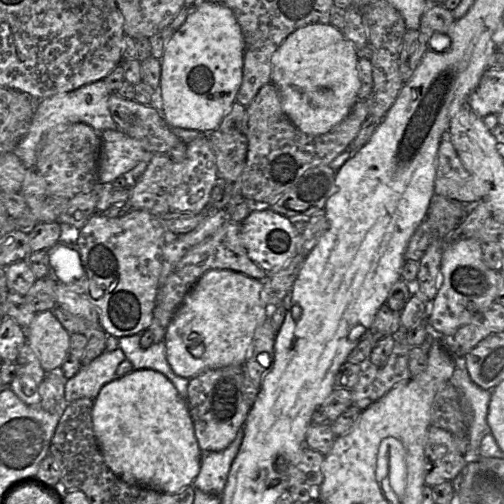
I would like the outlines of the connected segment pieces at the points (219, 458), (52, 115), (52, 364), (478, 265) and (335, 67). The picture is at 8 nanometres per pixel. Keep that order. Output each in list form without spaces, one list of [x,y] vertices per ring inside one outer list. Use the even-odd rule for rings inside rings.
[[[244,425],[241,427],[234,440],[221,451],[201,451],[200,471],[191,486],[201,491],[221,496],[228,473],[244,438]]]
[[[98,80],[73,91],[41,99],[37,104],[27,134],[17,144],[13,152],[26,169],[35,170],[37,148],[42,137],[58,125],[85,123],[98,133],[105,130],[118,130],[119,127],[113,120],[108,106],[108,98],[111,93],[104,80]]]
[[[52,310],[38,312],[25,328],[26,340],[45,372],[58,371],[69,355],[70,333]]]
[[[475,238],[457,241],[442,252],[441,283],[428,322],[440,336],[450,336],[458,328],[468,325],[475,314],[487,309],[497,295],[499,271],[487,267],[483,260],[482,244]]]
[[[330,23],[305,25],[292,32],[274,52],[271,82],[279,92],[285,114],[300,131],[309,135],[327,133],[348,115],[358,100],[358,50]]]

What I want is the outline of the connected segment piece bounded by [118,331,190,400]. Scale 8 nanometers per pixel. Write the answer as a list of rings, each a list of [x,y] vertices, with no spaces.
[[[144,331],[131,336],[118,338],[119,347],[130,361],[135,370],[153,369],[164,374],[174,385],[180,396],[186,400],[189,380],[176,375],[166,359],[166,346],[164,341],[153,343],[146,349],[140,346],[140,339]]]

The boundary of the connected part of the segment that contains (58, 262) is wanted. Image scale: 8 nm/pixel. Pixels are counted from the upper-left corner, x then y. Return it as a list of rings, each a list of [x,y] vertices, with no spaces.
[[[58,242],[49,251],[51,266],[56,275],[70,283],[84,276],[84,268],[76,244]]]

